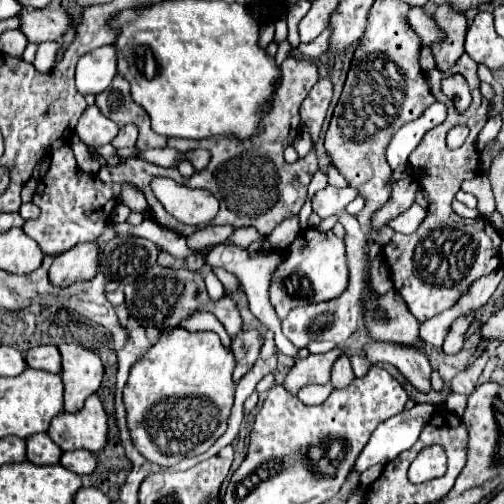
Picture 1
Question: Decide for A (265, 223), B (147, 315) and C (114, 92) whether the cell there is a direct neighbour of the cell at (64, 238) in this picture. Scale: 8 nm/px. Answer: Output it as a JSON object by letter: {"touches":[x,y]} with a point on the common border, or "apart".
{"A":{"touches":[102,180]},"B":"apart","C":"apart"}

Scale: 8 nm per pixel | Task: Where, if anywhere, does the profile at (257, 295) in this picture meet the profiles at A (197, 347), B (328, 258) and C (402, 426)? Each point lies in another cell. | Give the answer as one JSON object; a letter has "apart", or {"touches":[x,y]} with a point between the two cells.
{"A":"apart","B":{"touches":[270,286]},"C":"apart"}

